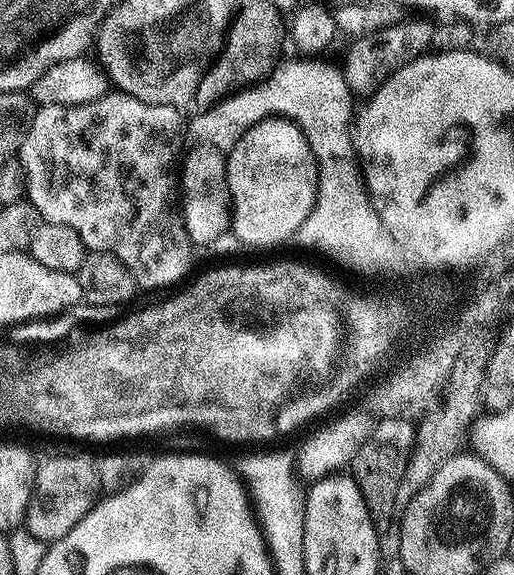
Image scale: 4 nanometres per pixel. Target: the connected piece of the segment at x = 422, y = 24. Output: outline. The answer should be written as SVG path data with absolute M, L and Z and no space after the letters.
M422 17L416 23L405 23L399 21L393 27L385 27L383 31L377 31L375 35L363 35L355 38L354 43L346 53L346 60L340 64L340 75L345 80L345 90L351 96L362 95L369 97L411 58L410 50L415 47L415 52L422 53L427 50L426 46L434 43L433 22L429 23L429 18Z

